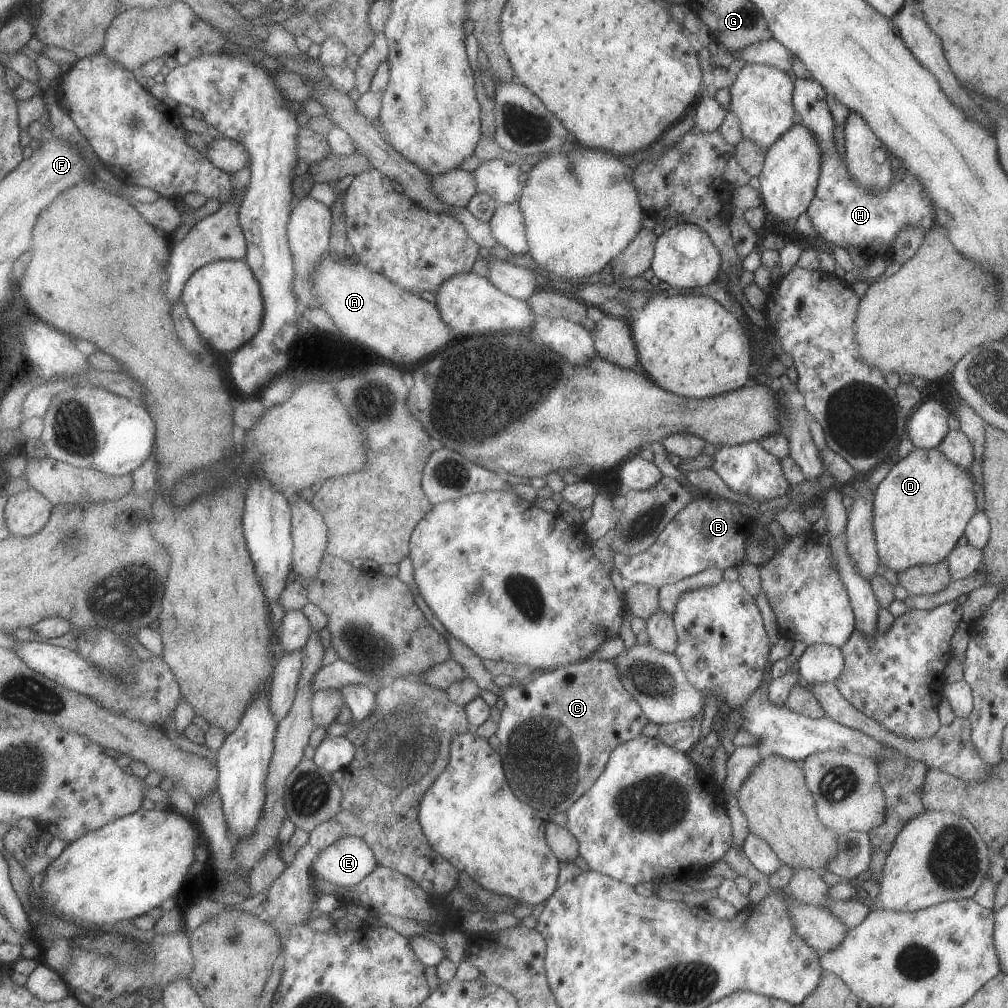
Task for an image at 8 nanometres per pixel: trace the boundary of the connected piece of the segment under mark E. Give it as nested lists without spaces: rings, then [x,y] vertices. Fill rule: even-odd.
[[[343,837],[329,845],[310,869],[311,877],[342,887],[365,880],[379,864],[368,842],[361,837]]]

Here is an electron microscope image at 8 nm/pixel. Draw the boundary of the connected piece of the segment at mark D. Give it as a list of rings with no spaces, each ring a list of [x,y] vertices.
[[[938,447],[930,449],[911,449],[911,452],[909,452],[907,456],[894,462],[887,471],[885,478],[880,480],[879,484],[876,486],[871,501],[873,513],[872,525],[880,568],[887,566],[887,568],[894,570],[895,574],[911,568],[912,566],[932,565],[939,561],[946,560],[946,556],[951,552],[951,549],[957,545],[957,538],[964,533],[966,524],[977,512],[977,508],[975,507],[974,480],[972,479],[970,472],[966,471],[964,468],[960,468],[960,466],[954,465]]]

